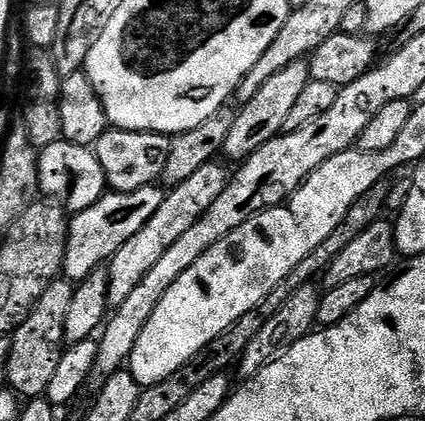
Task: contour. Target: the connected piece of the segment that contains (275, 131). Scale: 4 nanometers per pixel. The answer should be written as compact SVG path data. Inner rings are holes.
M306 59L290 63L288 67L284 67L284 71L272 75L272 79L268 79L268 83L264 83L264 87L260 87L260 91L237 110L232 131L228 131L228 139L224 139L221 156L227 157L227 162L241 163L247 161L256 151L260 151L264 143L279 137L288 114L292 112L292 106L304 92L304 87L308 87L310 80L310 63Z

